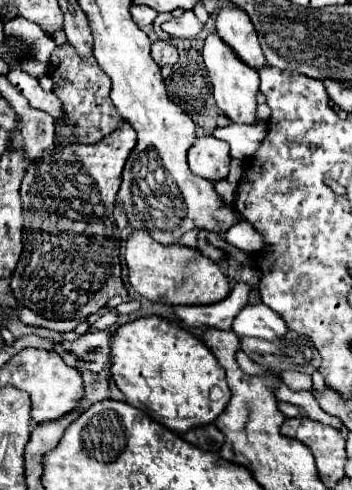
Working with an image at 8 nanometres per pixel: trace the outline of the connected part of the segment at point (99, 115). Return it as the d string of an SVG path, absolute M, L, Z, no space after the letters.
M69 43L55 47L49 63L49 75L53 77L53 93L63 103L61 121L55 121L55 143L95 143L119 125L121 115L109 99L111 81L93 57L79 59Z

